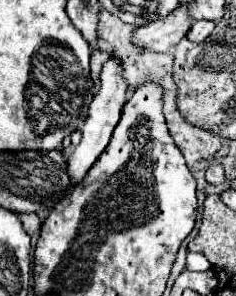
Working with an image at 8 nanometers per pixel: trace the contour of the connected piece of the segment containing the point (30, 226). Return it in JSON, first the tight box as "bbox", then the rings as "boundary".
{"bbox":[19,214,41,236],"boundary":[[[19,214],[19,218],[23,220],[23,228],[25,228],[25,232],[29,232],[31,236],[41,232],[41,218],[39,218],[37,214]]]}

